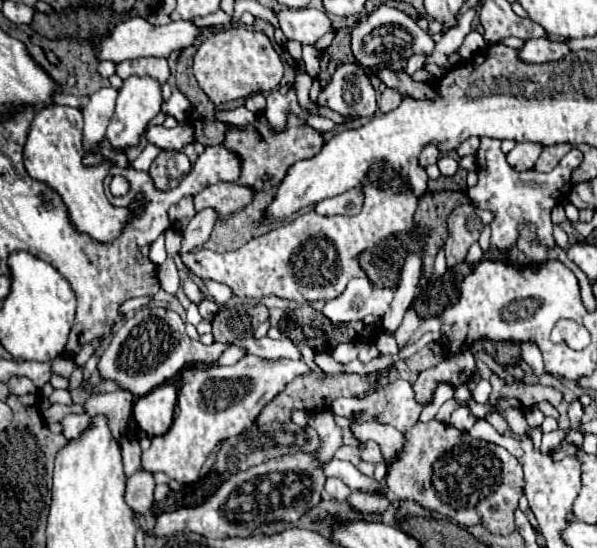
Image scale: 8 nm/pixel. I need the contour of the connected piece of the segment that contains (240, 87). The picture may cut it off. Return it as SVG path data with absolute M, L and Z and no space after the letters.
M229 27L213 33L201 43L193 59L193 75L201 89L205 89L205 95L215 105L221 105L225 101L259 93L259 89L275 89L283 77L283 63L265 33Z

